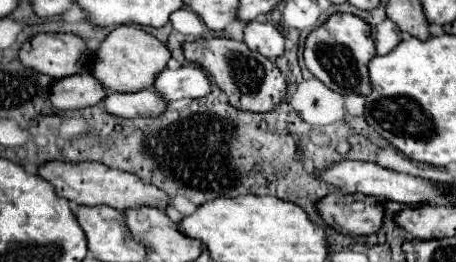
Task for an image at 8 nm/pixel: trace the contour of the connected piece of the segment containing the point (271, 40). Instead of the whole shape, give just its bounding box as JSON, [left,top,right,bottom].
[244,21,286,59]

